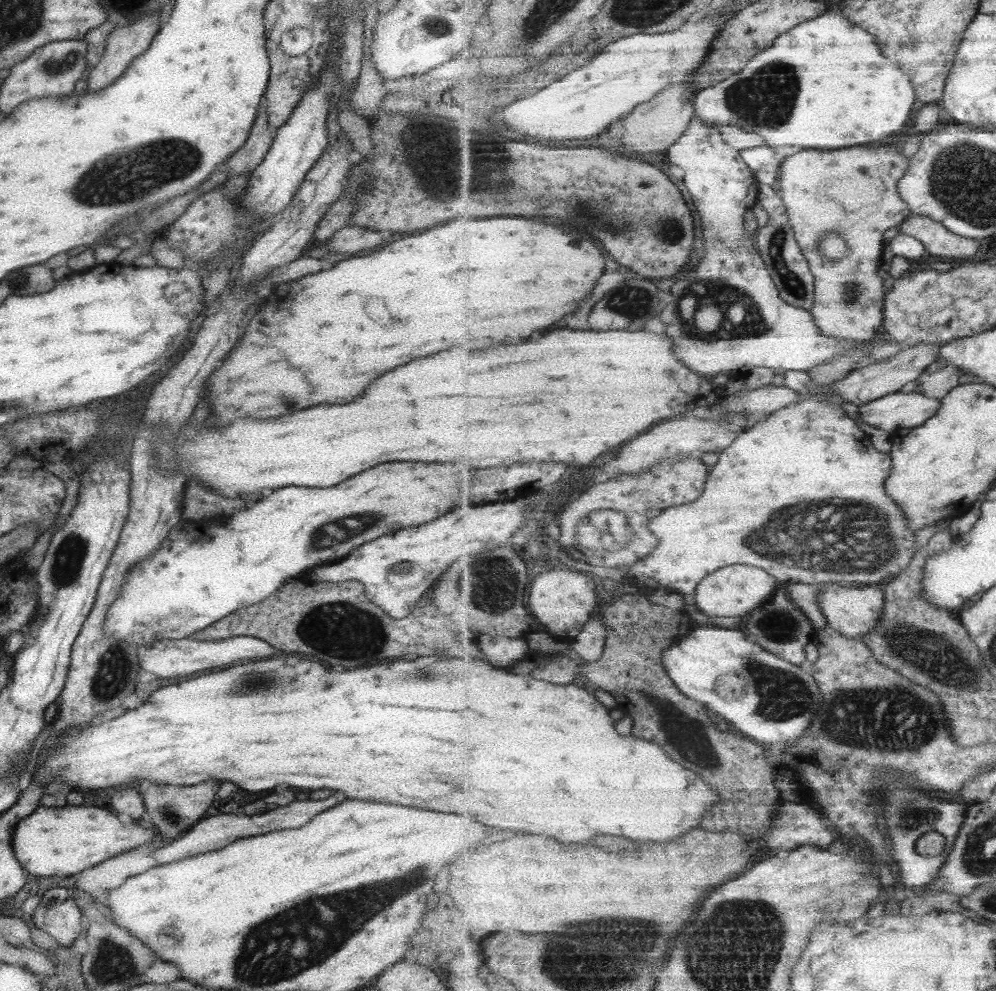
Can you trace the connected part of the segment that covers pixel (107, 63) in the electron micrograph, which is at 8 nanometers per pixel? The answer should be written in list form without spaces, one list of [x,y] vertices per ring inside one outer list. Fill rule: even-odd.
[[[159,13],[141,15],[135,22],[127,24],[123,28],[117,28],[106,36],[104,44],[103,56],[96,66],[93,66],[85,74],[86,90],[89,93],[101,90],[109,86],[120,74],[129,66],[131,60],[140,56],[140,54],[148,49],[149,43],[153,40],[159,29]]]

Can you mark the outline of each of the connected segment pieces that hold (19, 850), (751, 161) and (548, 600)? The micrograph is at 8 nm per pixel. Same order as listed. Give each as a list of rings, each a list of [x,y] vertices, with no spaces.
[[[39,806],[33,814],[20,819],[12,831],[11,848],[15,858],[27,874],[35,877],[69,876],[81,872],[81,868],[95,866],[115,854],[135,850],[137,846],[149,843],[156,830],[141,828],[135,824],[123,826],[113,814],[95,806],[63,806],[45,808]]]
[[[758,146],[740,153],[761,184],[780,190],[780,163],[777,161],[777,152],[772,147]]]
[[[569,570],[545,572],[545,574],[537,576],[531,586],[529,606],[544,629],[553,635],[557,634],[559,639],[574,641],[587,622],[590,621],[591,614],[597,606],[595,580],[585,574],[569,572]]]

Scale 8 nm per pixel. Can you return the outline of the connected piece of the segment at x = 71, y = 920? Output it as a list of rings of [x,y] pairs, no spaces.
[[[59,886],[51,887],[40,894],[40,901],[33,911],[30,925],[49,934],[59,946],[71,950],[75,939],[81,934],[81,924],[79,923],[81,915],[70,889]]]

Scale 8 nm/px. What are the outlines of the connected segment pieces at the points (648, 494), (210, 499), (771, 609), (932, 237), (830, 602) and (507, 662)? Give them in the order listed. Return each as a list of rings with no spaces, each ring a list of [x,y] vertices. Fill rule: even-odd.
[[[688,457],[678,458],[678,460],[662,458],[653,468],[639,472],[637,477],[635,475],[619,475],[609,481],[593,485],[581,495],[581,498],[576,498],[573,502],[567,504],[559,519],[556,520],[560,527],[560,538],[558,540],[561,542],[561,548],[563,550],[565,550],[565,546],[571,548],[571,552],[567,552],[567,554],[571,554],[575,560],[579,560],[579,550],[583,550],[582,553],[584,554],[593,554],[594,560],[599,560],[599,564],[603,564],[607,568],[629,566],[629,564],[642,561],[659,546],[659,538],[650,529],[653,519],[665,511],[665,508],[687,505],[689,502],[693,503],[697,498],[701,498],[706,490],[710,471],[699,458]],[[619,542],[629,542],[629,546],[621,552],[613,552],[614,548],[615,550],[622,548],[622,543]]]
[[[197,480],[187,482],[185,486],[185,498],[183,498],[183,510],[181,518],[185,520],[213,520],[219,516],[233,514],[235,510],[243,510],[243,502],[239,498],[227,500],[221,498],[207,488],[203,488]]]
[[[782,587],[778,589],[772,600],[744,618],[747,618],[745,634],[751,641],[796,665],[803,664],[807,660],[805,646],[812,642],[815,626],[811,619],[788,597],[786,590]]]
[[[911,214],[900,228],[900,232],[918,238],[926,246],[926,250],[935,256],[965,258],[977,254],[979,250],[979,242],[975,238],[955,234],[927,215]]]
[[[836,583],[822,584],[818,594],[818,603],[821,604],[823,615],[826,616],[831,627],[849,638],[856,639],[863,638],[878,625],[887,606],[884,590],[880,590],[874,585],[857,588]]]
[[[485,636],[479,642],[479,648],[485,650],[485,656],[493,666],[513,666],[530,654],[527,640],[523,638],[503,638],[503,636]]]

